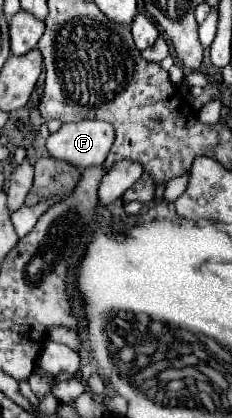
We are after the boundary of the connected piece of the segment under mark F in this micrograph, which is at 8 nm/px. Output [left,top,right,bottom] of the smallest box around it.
[47,120,115,168]

